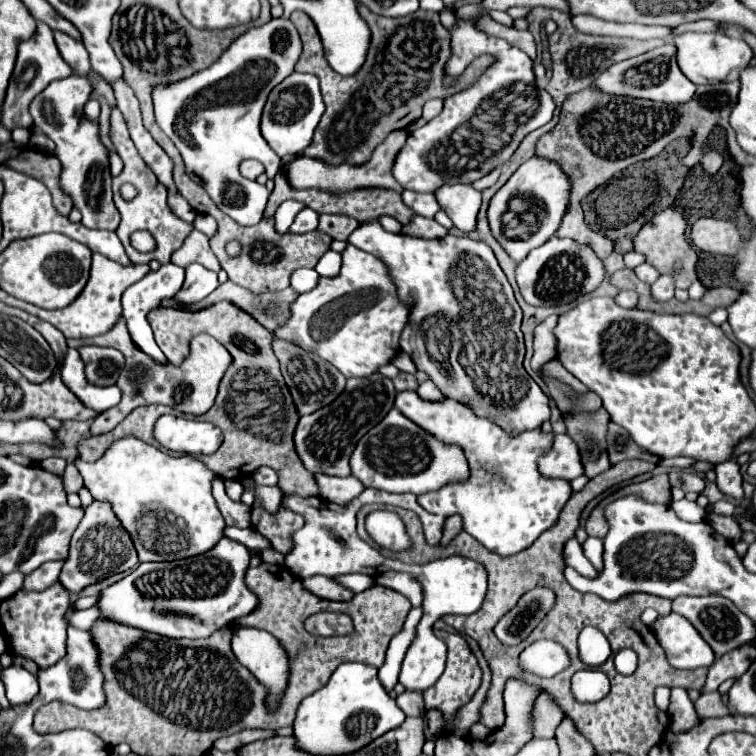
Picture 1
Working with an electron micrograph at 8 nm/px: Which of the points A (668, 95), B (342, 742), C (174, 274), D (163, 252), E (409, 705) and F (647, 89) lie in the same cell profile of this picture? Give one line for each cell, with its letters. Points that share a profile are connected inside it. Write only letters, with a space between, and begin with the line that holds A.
A F
B
C
D
E

